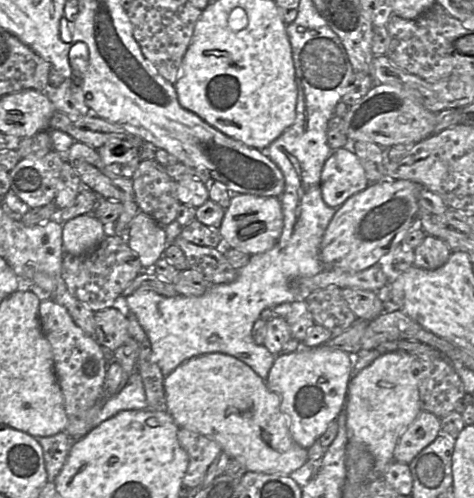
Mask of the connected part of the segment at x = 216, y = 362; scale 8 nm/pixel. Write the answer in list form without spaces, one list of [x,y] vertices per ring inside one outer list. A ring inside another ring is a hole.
[[[224,353],[192,357],[175,368],[164,380],[167,411],[179,428],[203,434],[215,440],[229,458],[240,461],[247,471],[291,475],[308,461],[307,449],[292,438],[289,421],[283,414],[279,396],[246,363]]]

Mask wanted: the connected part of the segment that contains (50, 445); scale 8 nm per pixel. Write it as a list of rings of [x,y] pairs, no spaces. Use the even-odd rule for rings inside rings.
[[[65,431],[37,440],[43,450],[47,480],[54,482],[66,462],[73,440]]]

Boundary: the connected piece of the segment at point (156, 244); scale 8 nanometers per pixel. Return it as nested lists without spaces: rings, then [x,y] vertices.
[[[139,212],[129,224],[128,244],[138,255],[144,270],[153,267],[166,250],[165,228],[149,215]]]

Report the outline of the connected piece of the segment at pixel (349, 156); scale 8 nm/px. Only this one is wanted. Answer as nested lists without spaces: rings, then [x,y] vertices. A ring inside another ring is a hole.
[[[344,146],[332,151],[321,172],[321,193],[328,206],[339,208],[368,185],[366,172],[354,152]]]

